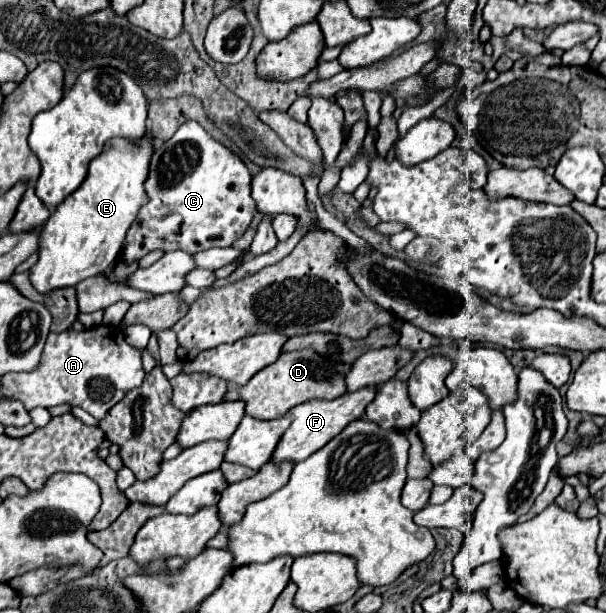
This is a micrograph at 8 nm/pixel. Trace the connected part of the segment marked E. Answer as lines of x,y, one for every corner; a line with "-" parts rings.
144,136
136,144
112,140
106,152
92,160
86,180
54,210
40,230
38,262
28,270
30,282
40,294
76,286
90,276
102,274
116,260
138,208
146,204
142,182
146,180
150,154
152,146

